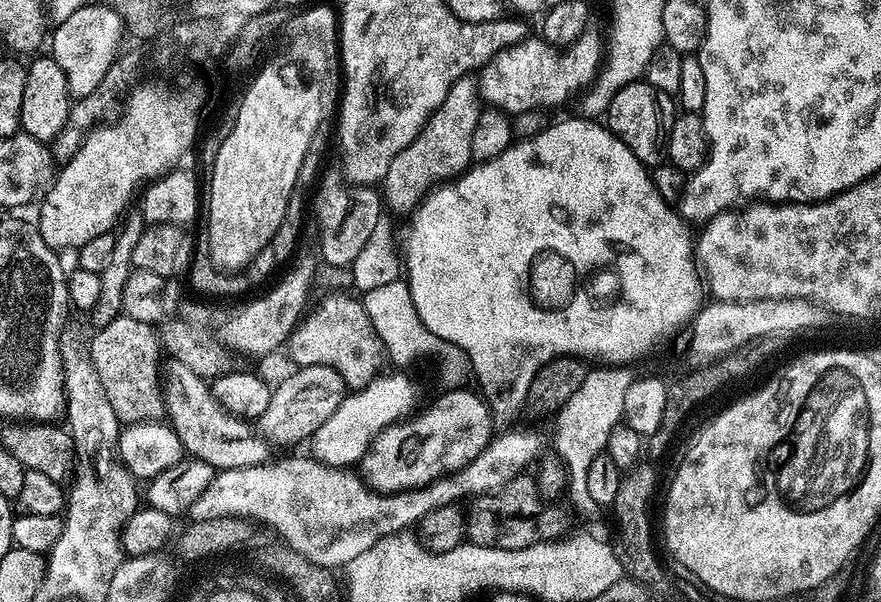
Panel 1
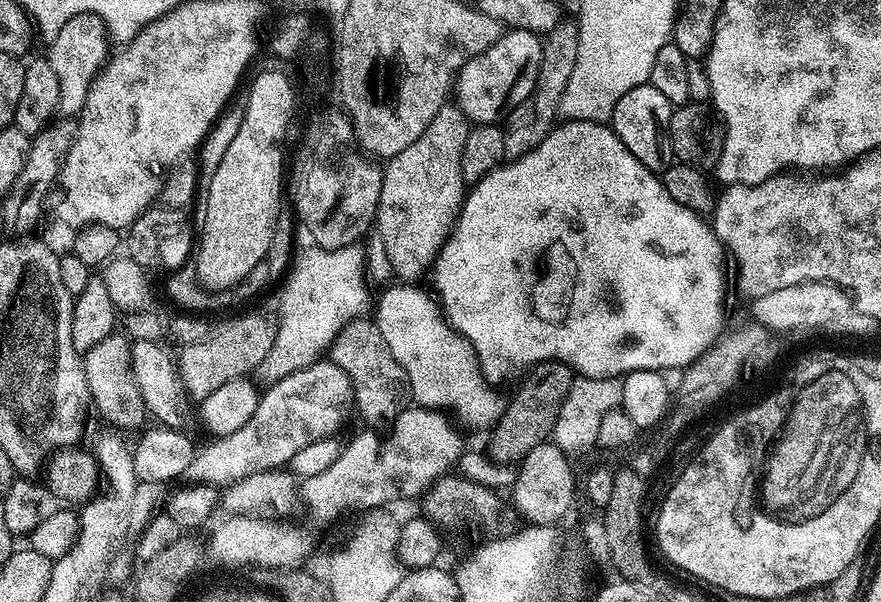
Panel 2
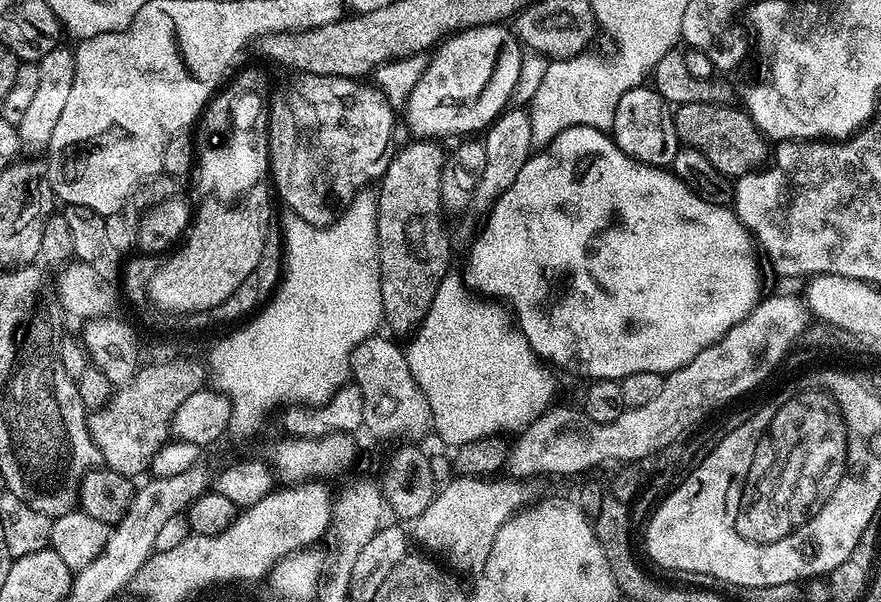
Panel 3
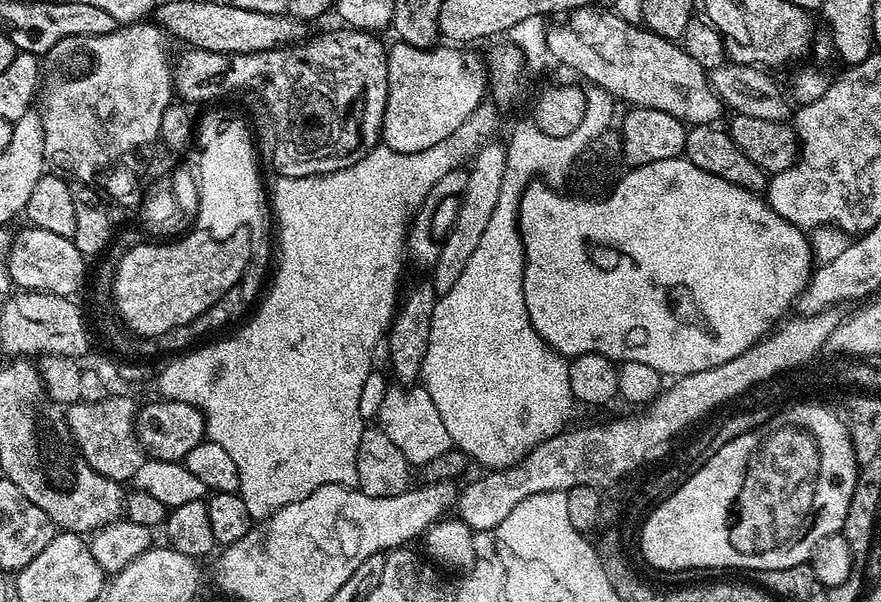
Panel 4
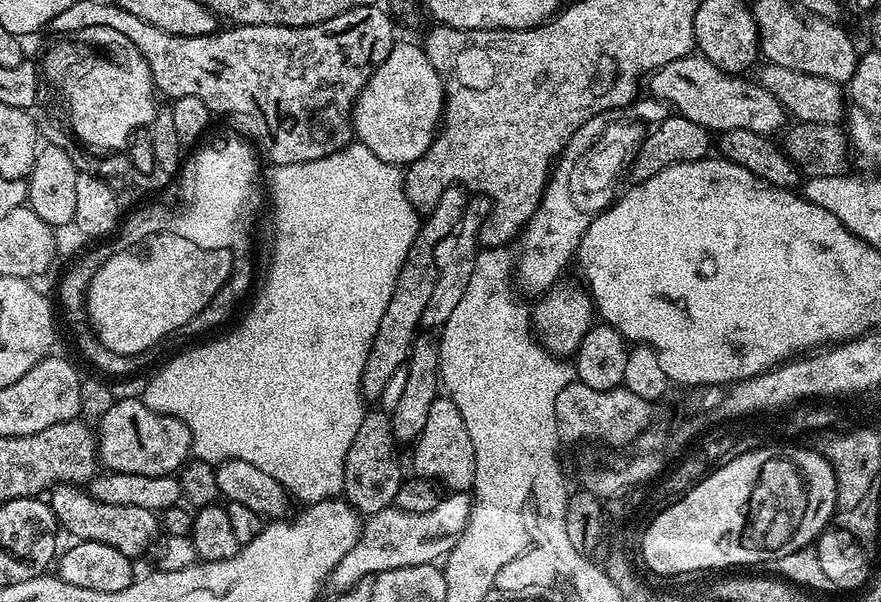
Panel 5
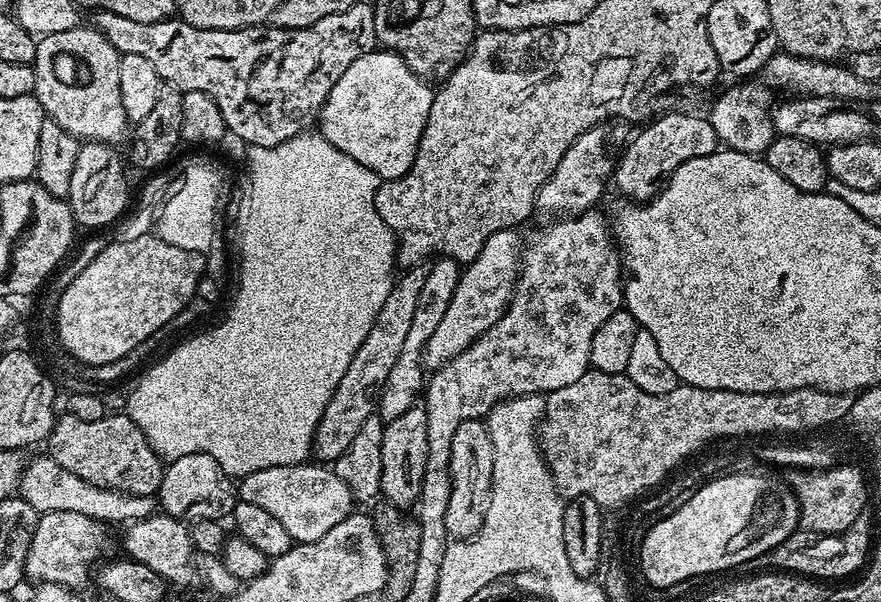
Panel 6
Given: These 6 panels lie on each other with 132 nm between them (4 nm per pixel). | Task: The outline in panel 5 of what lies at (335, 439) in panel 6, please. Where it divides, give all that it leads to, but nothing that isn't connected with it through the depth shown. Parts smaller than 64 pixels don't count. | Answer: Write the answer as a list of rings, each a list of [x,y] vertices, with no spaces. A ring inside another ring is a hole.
[[[453,186],[445,190],[431,212],[423,217],[410,254],[406,254],[406,262],[402,262],[402,270],[398,270],[398,282],[394,282],[394,294],[390,294],[390,306],[386,306],[386,314],[382,314],[382,322],[378,322],[378,334],[374,334],[374,342],[370,346],[370,354],[362,370],[360,391],[365,401],[379,401],[386,382],[394,375],[394,370],[398,370],[401,365],[407,365],[408,354],[412,351],[412,344],[421,327],[422,310],[426,310],[426,302],[430,302],[430,294],[434,291],[436,281],[434,250],[438,242],[446,238],[448,231],[458,226],[465,203],[465,189]]]

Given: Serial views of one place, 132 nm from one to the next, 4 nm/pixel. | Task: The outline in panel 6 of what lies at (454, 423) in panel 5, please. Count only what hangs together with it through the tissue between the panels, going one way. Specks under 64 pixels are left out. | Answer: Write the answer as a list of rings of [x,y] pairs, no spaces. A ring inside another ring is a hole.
[[[483,419],[464,420],[454,430],[454,442],[450,446],[448,473],[452,475],[452,489],[446,506],[446,530],[453,541],[471,540],[484,525],[488,499],[492,493],[494,470],[494,442],[490,442],[488,425]]]

